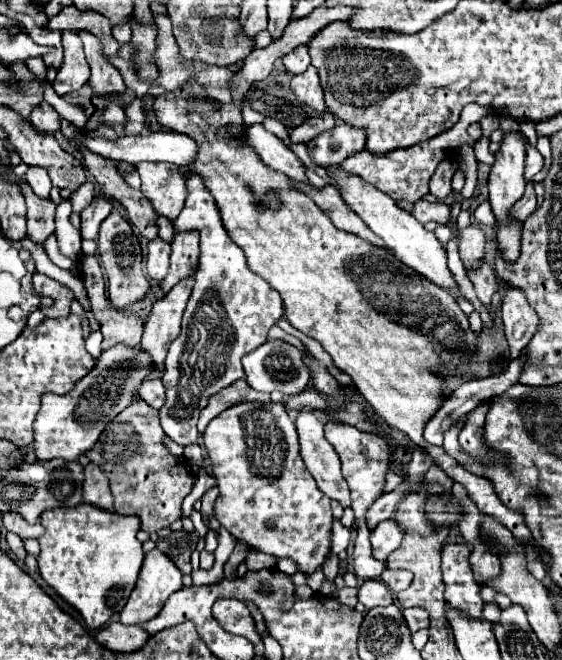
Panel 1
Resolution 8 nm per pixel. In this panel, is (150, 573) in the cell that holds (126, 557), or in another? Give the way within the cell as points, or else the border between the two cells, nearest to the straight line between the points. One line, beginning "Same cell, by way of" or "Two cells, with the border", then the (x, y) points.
Two cells, with the border (118, 618), (134, 590), (145, 554)

